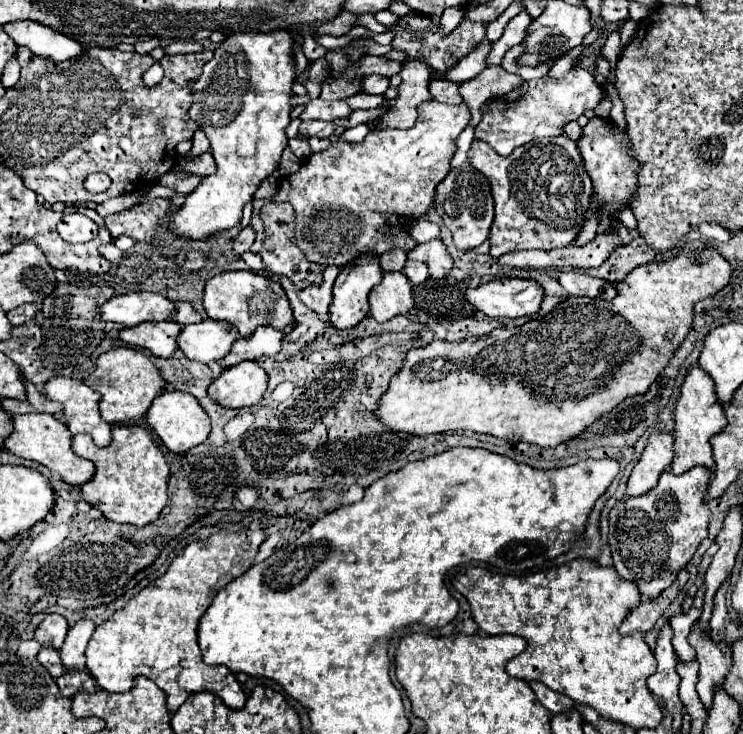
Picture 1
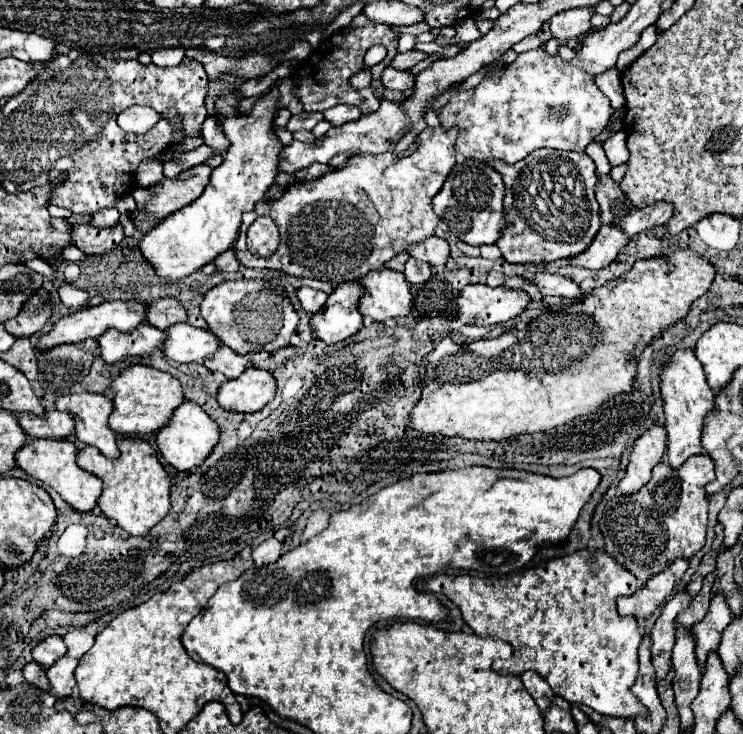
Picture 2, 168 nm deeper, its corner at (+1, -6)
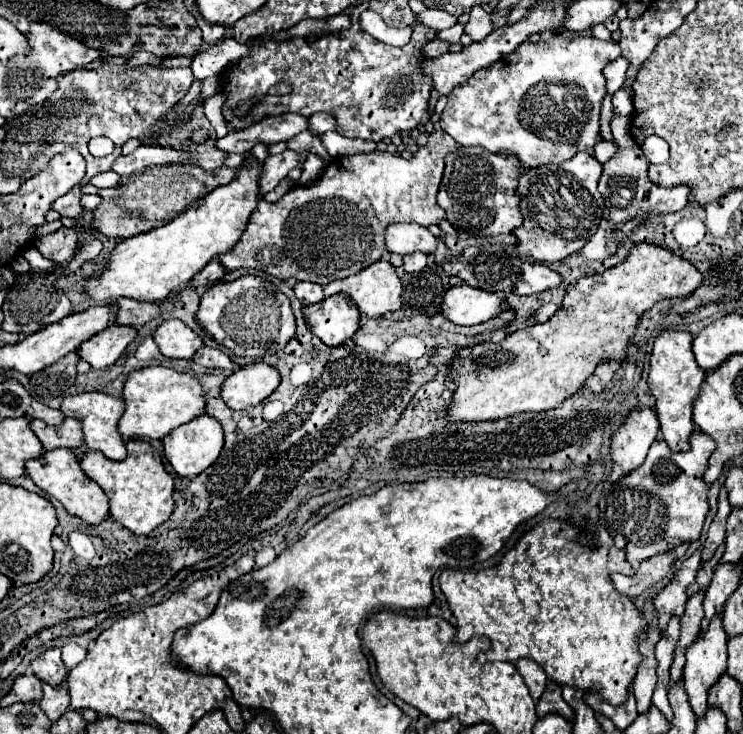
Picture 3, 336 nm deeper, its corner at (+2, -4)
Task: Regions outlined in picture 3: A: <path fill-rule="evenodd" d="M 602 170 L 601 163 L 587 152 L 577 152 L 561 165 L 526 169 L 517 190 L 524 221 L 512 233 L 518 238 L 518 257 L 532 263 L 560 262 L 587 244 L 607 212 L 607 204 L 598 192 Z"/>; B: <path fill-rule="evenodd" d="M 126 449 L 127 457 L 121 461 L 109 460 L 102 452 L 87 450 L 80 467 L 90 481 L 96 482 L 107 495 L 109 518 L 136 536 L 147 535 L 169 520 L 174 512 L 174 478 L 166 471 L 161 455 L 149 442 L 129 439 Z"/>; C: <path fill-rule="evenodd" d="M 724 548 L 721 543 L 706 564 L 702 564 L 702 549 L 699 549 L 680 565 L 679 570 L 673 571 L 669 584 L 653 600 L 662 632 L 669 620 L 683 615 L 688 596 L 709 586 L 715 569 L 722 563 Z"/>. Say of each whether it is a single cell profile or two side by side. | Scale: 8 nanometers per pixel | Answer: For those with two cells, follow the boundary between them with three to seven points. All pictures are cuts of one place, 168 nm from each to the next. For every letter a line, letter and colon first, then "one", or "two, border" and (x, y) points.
A: one
B: one
C: two, border (702, 564), (696, 570), (694, 581), (685, 591), (688, 595)

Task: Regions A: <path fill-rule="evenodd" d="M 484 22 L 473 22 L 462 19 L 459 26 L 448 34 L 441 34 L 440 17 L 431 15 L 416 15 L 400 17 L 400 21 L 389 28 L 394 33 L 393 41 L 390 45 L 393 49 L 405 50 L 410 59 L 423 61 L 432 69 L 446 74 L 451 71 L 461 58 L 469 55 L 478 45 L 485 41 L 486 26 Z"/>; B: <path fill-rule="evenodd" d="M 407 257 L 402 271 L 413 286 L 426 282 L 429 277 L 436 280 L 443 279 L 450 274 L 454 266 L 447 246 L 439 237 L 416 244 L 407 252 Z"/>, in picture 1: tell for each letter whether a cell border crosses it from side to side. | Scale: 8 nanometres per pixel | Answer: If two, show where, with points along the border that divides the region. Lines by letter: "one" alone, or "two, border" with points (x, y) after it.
A: one
B: two, border (408, 259), (422, 261), (426, 265), (430, 276)

